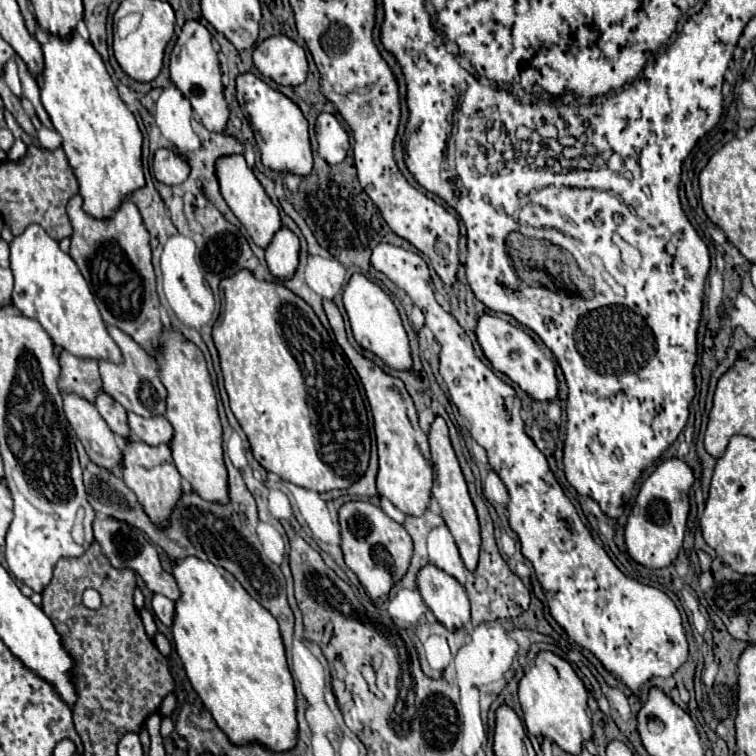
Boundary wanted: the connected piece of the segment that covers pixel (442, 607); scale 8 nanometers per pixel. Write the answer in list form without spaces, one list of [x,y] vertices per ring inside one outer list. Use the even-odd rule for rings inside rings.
[[[428,564],[418,574],[418,590],[436,620],[448,630],[458,630],[470,622],[470,602],[464,586],[444,570]]]

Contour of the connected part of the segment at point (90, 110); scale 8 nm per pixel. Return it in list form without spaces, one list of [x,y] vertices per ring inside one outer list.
[[[76,30],[72,32],[70,38],[48,34],[46,42],[42,44],[42,54],[44,54],[44,68],[40,74],[42,106],[48,112],[54,130],[62,134],[62,148],[78,178],[80,196],[84,198],[84,210],[96,218],[108,218],[118,210],[120,202],[124,202],[124,198],[128,198],[132,190],[144,186],[144,172],[140,162],[142,134],[138,122],[134,114],[120,100],[118,90],[92,42],[84,40]]]

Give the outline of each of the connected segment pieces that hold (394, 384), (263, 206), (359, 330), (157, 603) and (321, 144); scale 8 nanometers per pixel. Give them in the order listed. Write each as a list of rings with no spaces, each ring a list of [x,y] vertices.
[[[324,300],[324,312],[328,316],[328,322],[330,322],[332,330],[334,330],[336,342],[340,344],[340,348],[348,356],[350,364],[356,368],[356,372],[360,376],[360,382],[362,382],[362,386],[366,390],[366,398],[370,402],[370,410],[372,410],[372,416],[374,416],[374,432],[376,432],[376,442],[378,442],[378,458],[380,458],[378,492],[380,492],[380,496],[388,498],[406,516],[420,516],[420,514],[426,512],[426,508],[430,504],[430,490],[432,490],[434,470],[432,470],[432,464],[428,464],[430,462],[428,436],[420,430],[416,412],[408,412],[408,416],[412,418],[411,422],[414,427],[414,438],[416,438],[416,442],[412,438],[412,426],[410,426],[410,420],[406,416],[406,406],[404,406],[406,388],[404,388],[402,380],[398,380],[394,376],[388,376],[372,360],[364,358],[362,354],[358,354],[350,346],[350,342],[346,338],[342,314],[336,308],[334,302]]]
[[[226,156],[226,158],[220,158],[216,168],[218,168],[216,174],[218,174],[218,180],[220,180],[220,190],[222,190],[224,200],[230,206],[230,210],[242,222],[242,226],[246,228],[246,232],[250,234],[254,244],[260,246],[260,248],[268,248],[268,244],[272,242],[274,234],[282,228],[278,208],[270,202],[270,198],[264,192],[262,184],[256,180],[254,172],[246,166],[244,156]]]
[[[354,274],[344,290],[344,308],[346,308],[348,320],[350,320],[354,340],[364,350],[382,358],[384,364],[390,366],[392,370],[402,370],[402,372],[412,370],[412,352],[410,352],[410,344],[408,344],[408,334],[402,326],[402,320],[400,320],[400,314],[398,314],[394,302],[388,298],[388,294],[384,294],[380,290],[380,286],[376,286],[362,274]]]
[[[154,594],[152,596],[152,612],[154,616],[166,624],[166,626],[172,626],[172,618],[174,618],[174,602],[162,594]]]
[[[322,112],[316,120],[316,140],[318,140],[318,154],[328,164],[340,164],[346,158],[346,152],[350,148],[346,140],[346,130],[342,124],[332,116]]]

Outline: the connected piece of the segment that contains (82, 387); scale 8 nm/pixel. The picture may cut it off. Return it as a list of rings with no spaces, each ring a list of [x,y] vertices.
[[[66,350],[60,352],[58,362],[60,362],[58,388],[62,392],[76,392],[84,396],[88,402],[94,402],[98,390],[102,388],[98,362],[92,358],[76,358]]]

